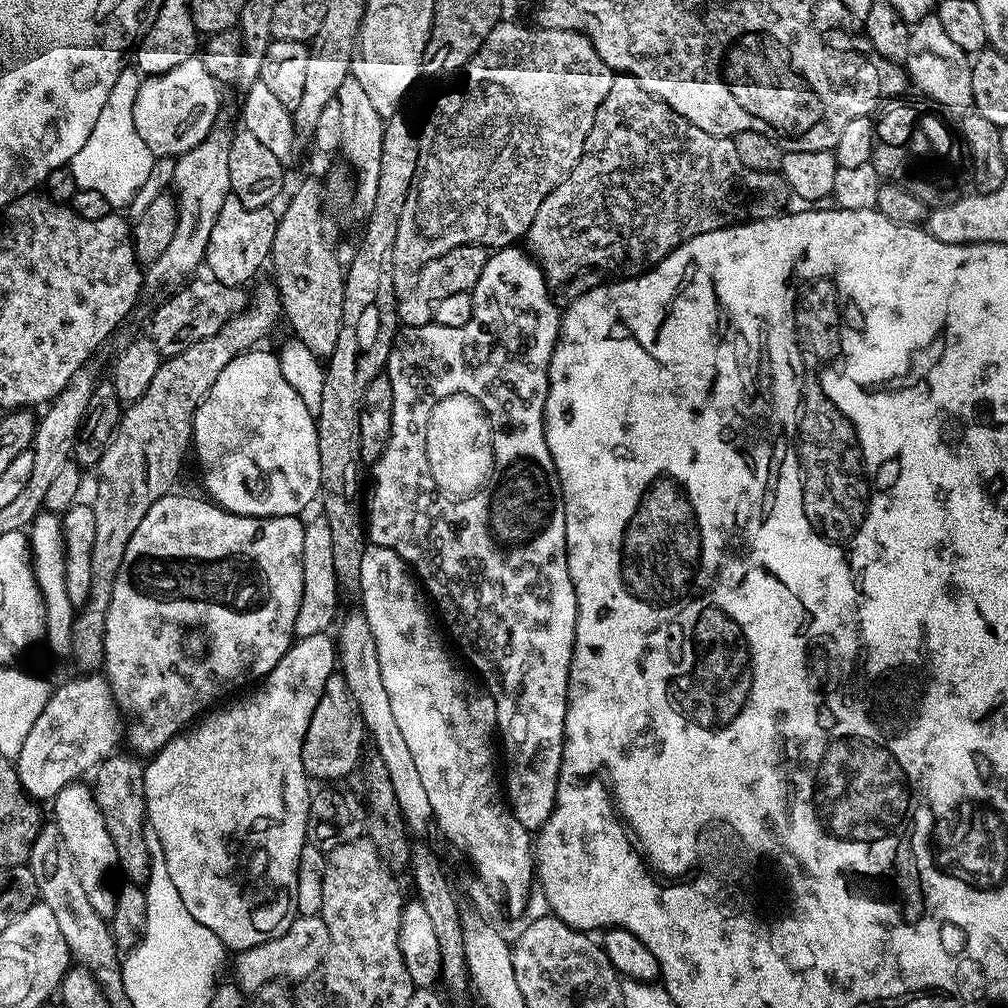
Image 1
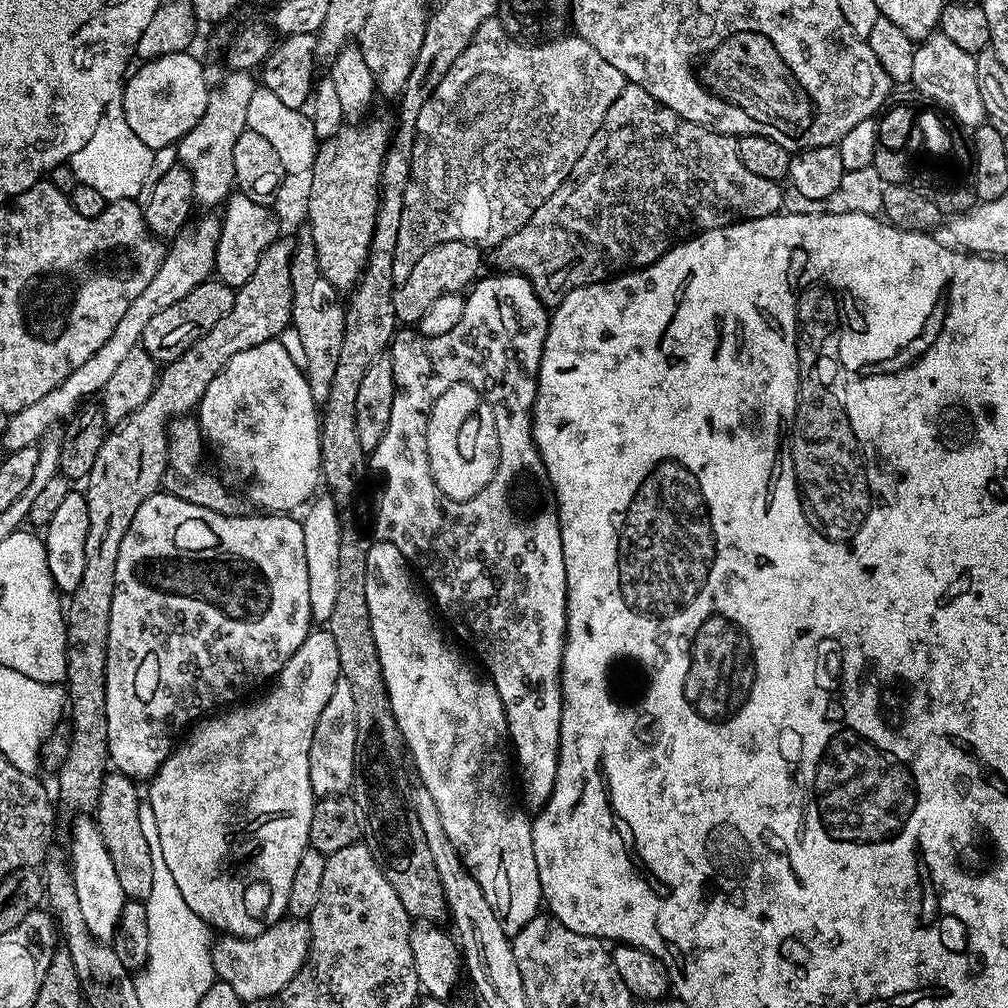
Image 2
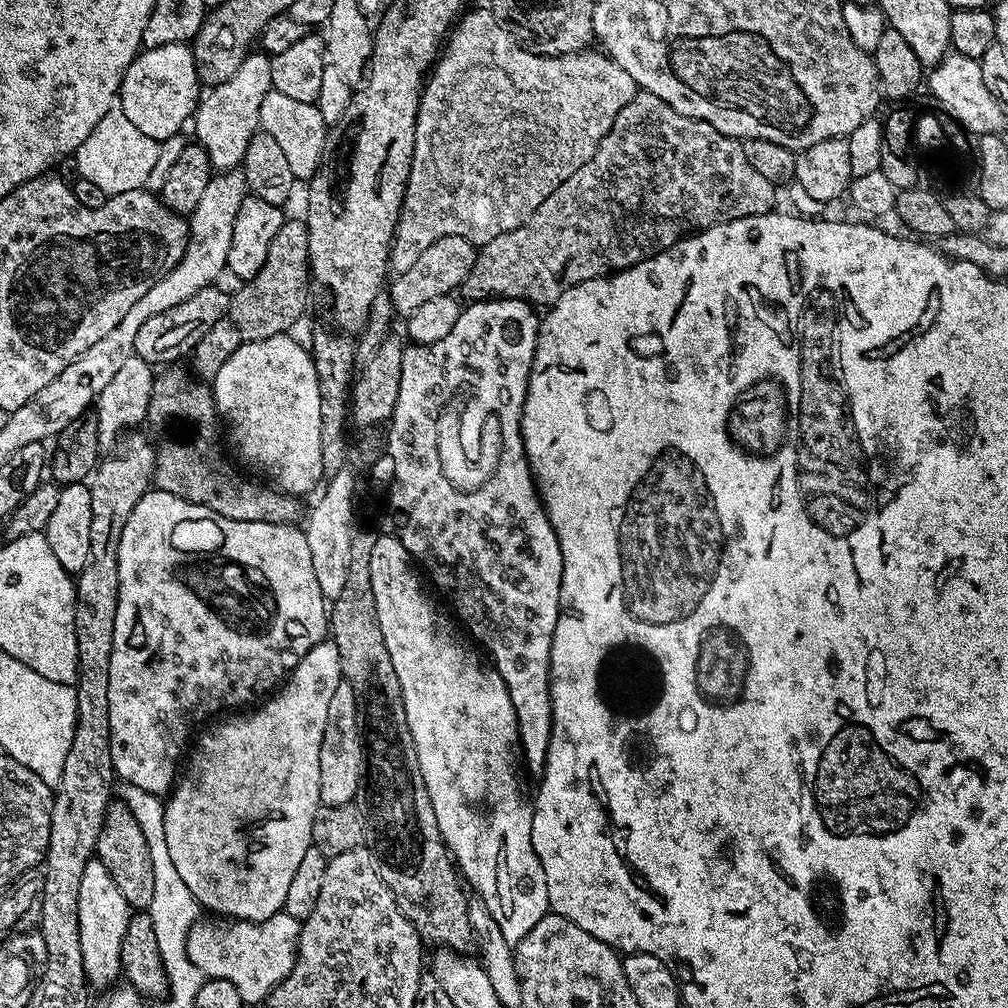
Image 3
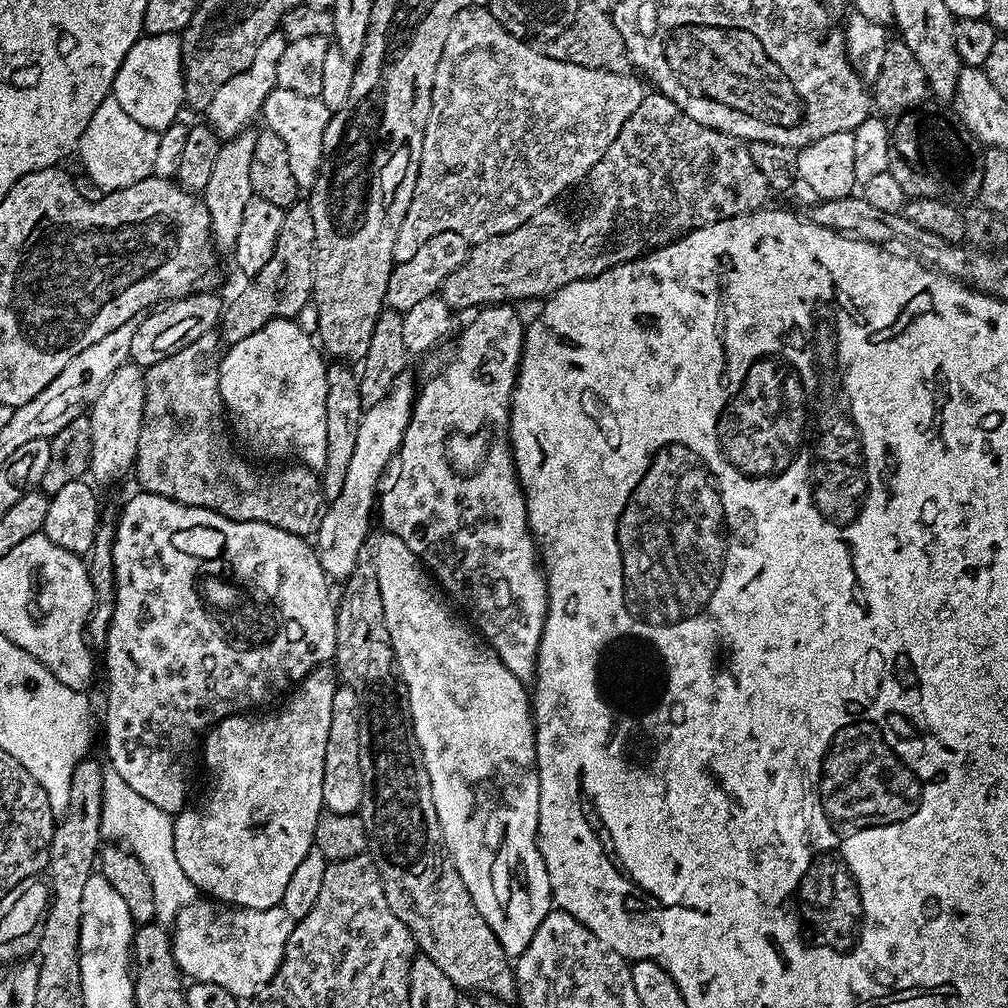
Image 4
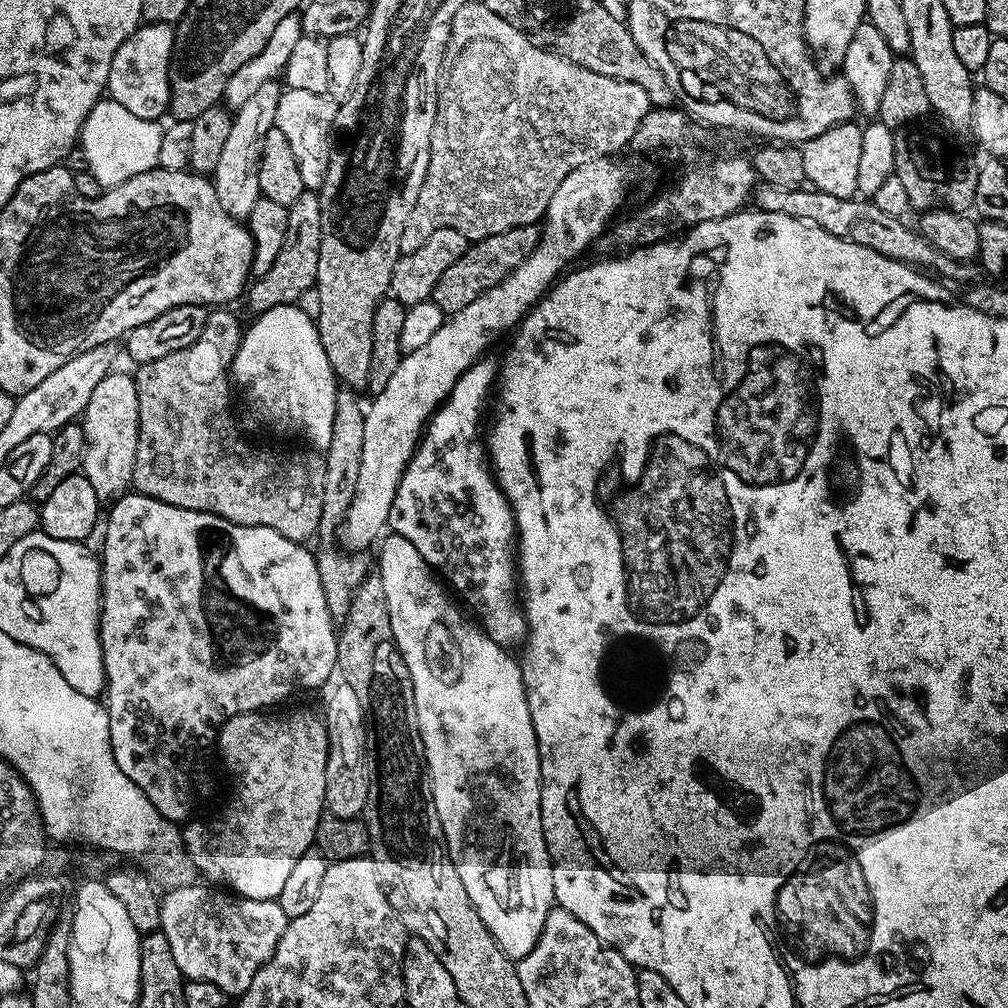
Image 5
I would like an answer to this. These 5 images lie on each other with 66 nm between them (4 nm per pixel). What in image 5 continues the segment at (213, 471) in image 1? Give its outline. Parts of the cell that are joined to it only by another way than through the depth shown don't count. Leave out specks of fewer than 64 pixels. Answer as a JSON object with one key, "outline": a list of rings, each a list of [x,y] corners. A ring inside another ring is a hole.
{"outline":[[[296,304],[274,306],[259,313],[252,325],[243,329],[240,345],[232,363],[230,373],[235,387],[244,395],[244,404],[248,412],[260,424],[273,428],[276,432],[293,432],[296,436],[305,436],[311,447],[326,450],[330,446],[330,434],[334,431],[334,410],[338,381],[332,373],[326,350],[322,350],[316,321],[311,320]]]}

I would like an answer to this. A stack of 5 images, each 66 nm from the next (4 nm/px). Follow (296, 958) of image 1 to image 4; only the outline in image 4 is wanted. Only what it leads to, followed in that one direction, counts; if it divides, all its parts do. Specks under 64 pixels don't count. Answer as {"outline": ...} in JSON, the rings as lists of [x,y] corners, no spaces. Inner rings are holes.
{"outline":[[[196,898],[181,908],[170,925],[172,953],[189,981],[215,982],[218,986],[226,986],[237,1001],[247,1002],[274,978],[293,923],[282,906],[250,910],[217,906],[211,899]]]}

